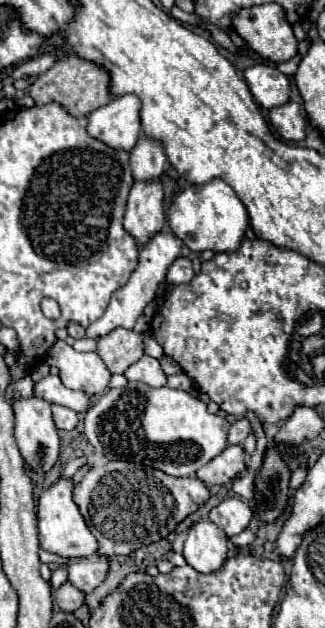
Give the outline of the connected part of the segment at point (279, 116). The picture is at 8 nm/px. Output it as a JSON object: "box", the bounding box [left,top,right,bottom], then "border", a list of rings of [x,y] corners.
{"box":[270,102,306,142],"border":[[[286,102],[270,110],[270,124],[272,128],[284,138],[292,142],[300,142],[306,138],[306,120],[300,112],[298,102]]]}

